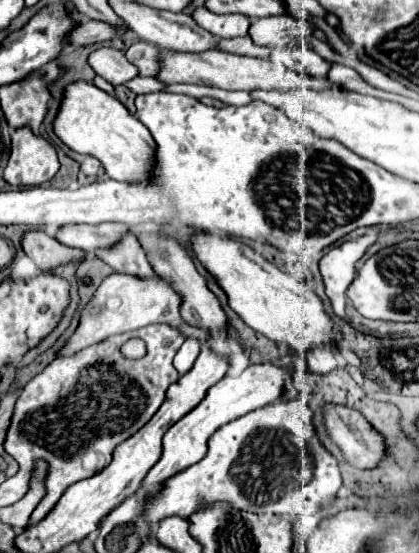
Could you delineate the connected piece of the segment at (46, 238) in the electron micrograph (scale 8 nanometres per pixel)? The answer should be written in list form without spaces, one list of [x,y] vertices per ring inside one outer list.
[[[43,229],[27,231],[21,245],[23,251],[45,271],[53,271],[61,265],[87,259],[87,253],[83,249],[71,249],[59,243],[55,237],[47,235]]]

